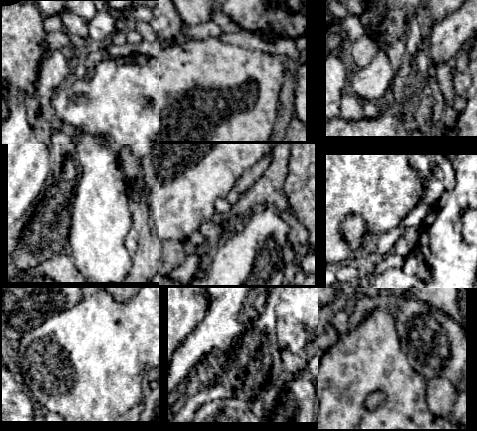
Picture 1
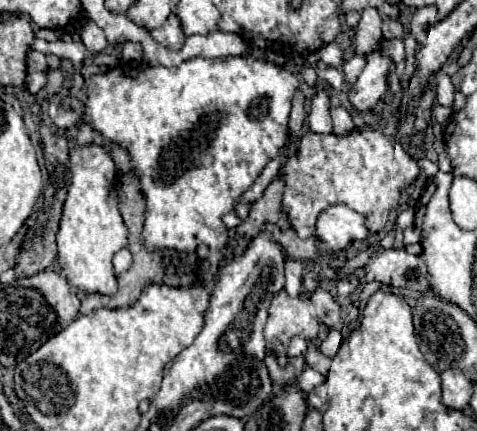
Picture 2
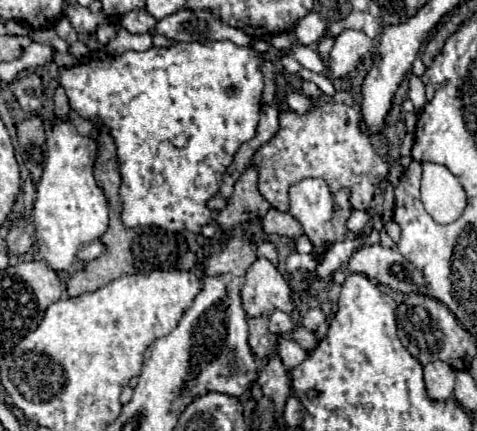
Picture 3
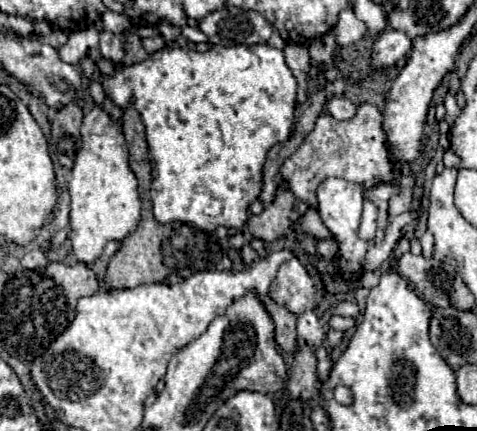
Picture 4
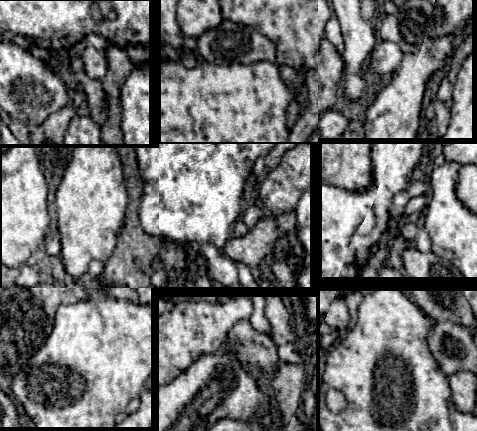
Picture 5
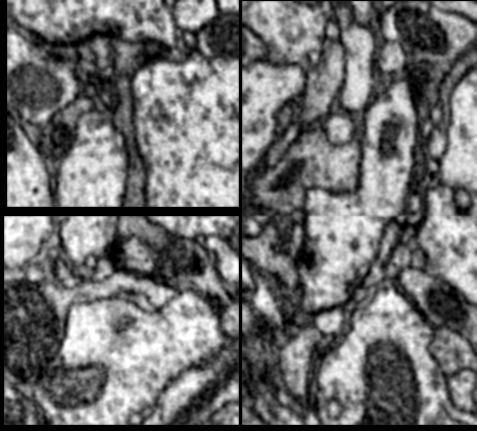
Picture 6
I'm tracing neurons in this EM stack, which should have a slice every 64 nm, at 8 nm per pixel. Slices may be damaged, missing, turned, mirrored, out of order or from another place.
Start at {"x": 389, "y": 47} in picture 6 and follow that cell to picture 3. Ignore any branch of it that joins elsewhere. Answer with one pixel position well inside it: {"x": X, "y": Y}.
{"x": 353, "y": 46}

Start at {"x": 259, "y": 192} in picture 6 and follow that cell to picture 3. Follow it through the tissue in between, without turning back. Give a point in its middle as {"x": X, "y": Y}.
{"x": 330, "y": 143}

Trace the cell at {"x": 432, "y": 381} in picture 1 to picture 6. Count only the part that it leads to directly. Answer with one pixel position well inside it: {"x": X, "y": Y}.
{"x": 462, "y": 386}

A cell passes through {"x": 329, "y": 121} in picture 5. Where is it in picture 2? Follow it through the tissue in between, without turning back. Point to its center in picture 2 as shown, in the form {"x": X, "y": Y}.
{"x": 320, "y": 122}

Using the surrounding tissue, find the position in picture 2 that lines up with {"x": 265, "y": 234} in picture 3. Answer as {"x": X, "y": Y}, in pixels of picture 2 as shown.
{"x": 286, "y": 256}

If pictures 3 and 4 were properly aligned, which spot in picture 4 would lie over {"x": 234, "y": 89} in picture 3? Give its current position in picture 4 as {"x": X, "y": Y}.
{"x": 268, "y": 90}

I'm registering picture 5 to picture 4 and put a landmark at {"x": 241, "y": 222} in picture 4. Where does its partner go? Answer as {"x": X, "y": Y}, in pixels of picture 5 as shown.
{"x": 221, "y": 239}

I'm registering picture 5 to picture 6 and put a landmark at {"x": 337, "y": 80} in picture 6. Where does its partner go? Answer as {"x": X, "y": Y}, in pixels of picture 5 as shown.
{"x": 336, "y": 77}

